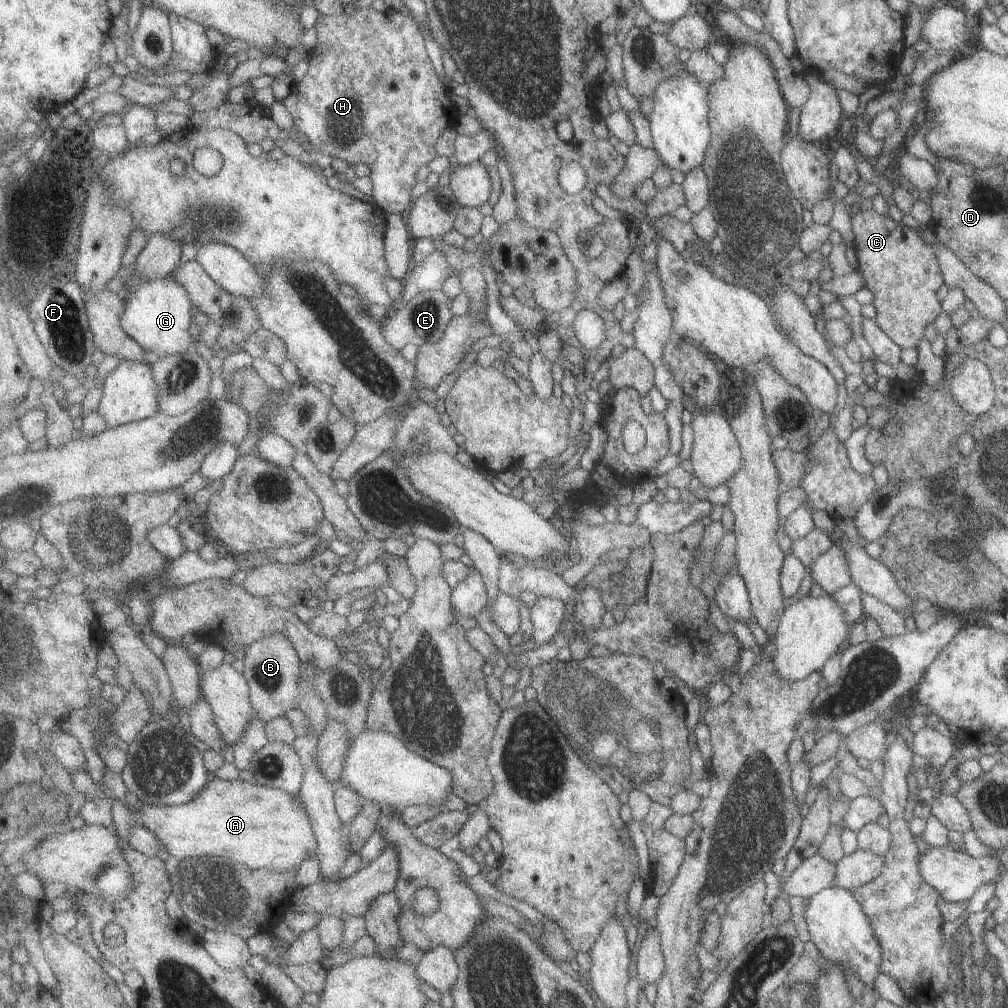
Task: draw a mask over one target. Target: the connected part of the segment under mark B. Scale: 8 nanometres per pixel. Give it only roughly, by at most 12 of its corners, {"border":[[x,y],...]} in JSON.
{"border":[[285,632],[248,646],[242,673],[266,724],[299,709],[302,663]]}

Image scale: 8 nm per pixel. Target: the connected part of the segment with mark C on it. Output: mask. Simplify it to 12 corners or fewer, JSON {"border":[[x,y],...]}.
{"border":[[889,215],[850,217],[873,320],[916,348],[942,312],[931,244]]}

